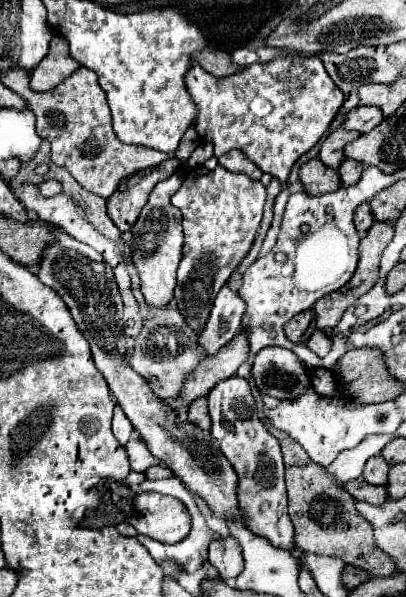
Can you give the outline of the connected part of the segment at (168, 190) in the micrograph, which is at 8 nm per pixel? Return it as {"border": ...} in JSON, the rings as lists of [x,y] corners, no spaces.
{"border":[[[169,177],[155,185],[149,195],[147,205],[143,207],[139,219],[131,227],[131,259],[139,271],[141,293],[149,307],[167,307],[173,299],[173,289],[177,283],[177,265],[183,255],[183,231],[181,231],[181,211],[171,205],[171,195],[181,187],[181,177]]]}

